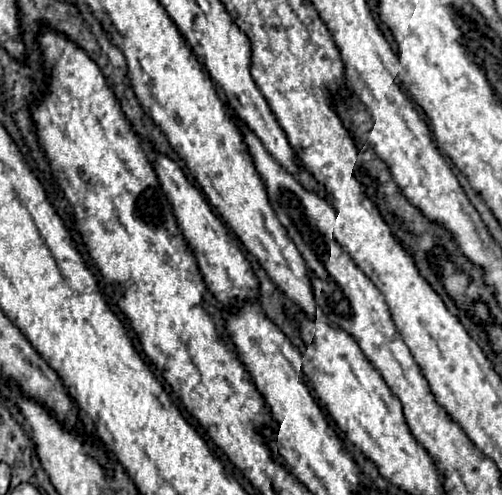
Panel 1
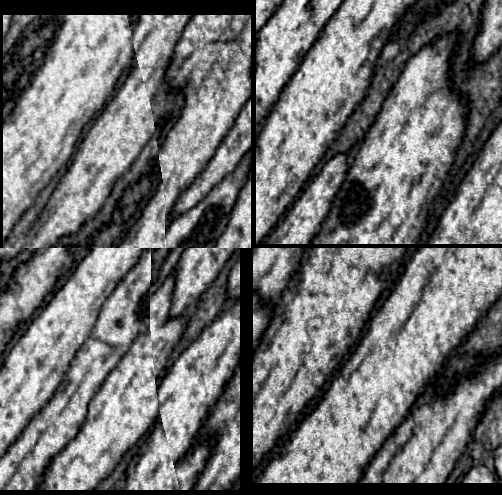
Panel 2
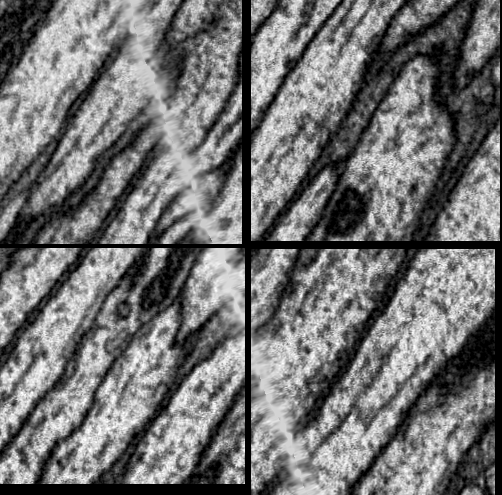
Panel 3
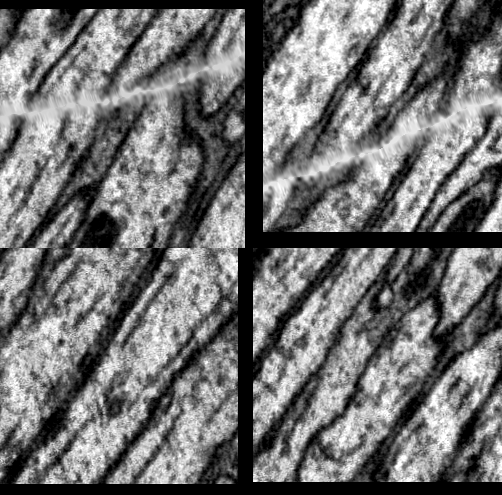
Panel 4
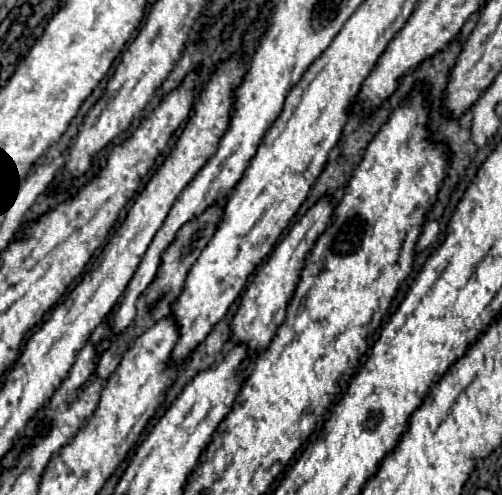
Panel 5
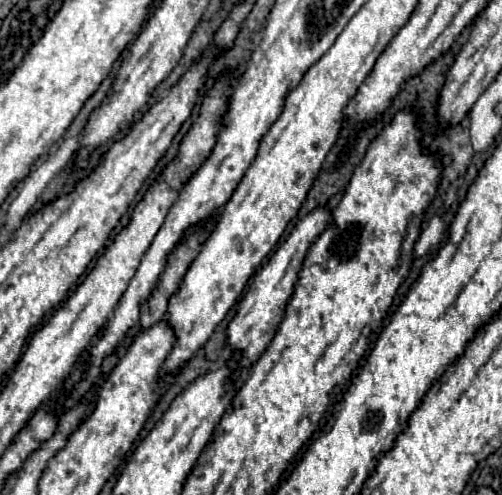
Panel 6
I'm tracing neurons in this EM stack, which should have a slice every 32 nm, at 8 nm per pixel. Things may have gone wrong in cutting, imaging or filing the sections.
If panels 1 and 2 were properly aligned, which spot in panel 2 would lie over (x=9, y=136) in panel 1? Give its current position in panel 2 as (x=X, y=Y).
(x=496, y=129)

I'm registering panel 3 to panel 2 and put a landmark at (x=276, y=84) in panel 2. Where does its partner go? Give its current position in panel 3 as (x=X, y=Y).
(x=270, y=88)

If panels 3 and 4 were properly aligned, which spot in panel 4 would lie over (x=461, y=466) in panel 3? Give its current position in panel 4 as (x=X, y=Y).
(x=213, y=458)

